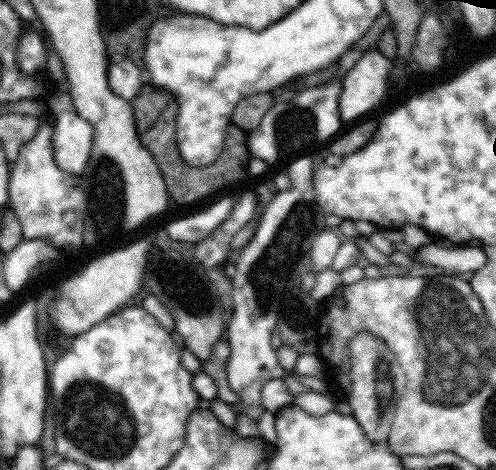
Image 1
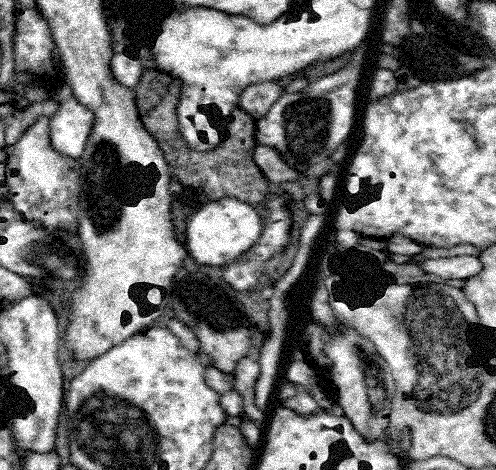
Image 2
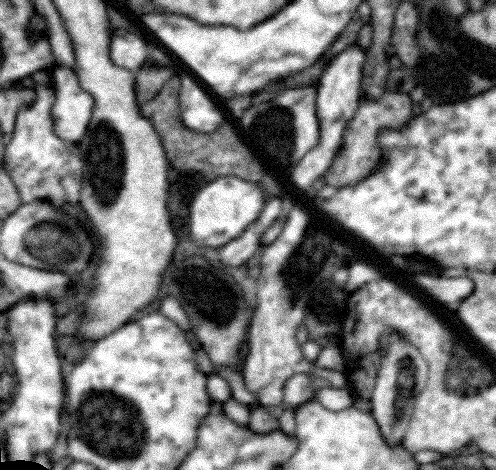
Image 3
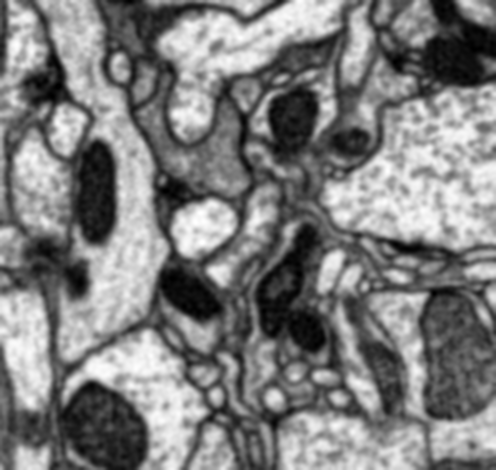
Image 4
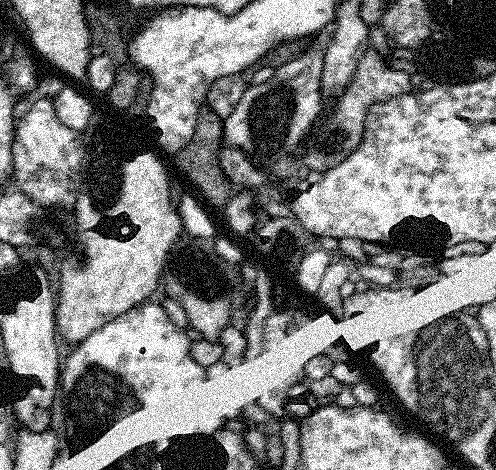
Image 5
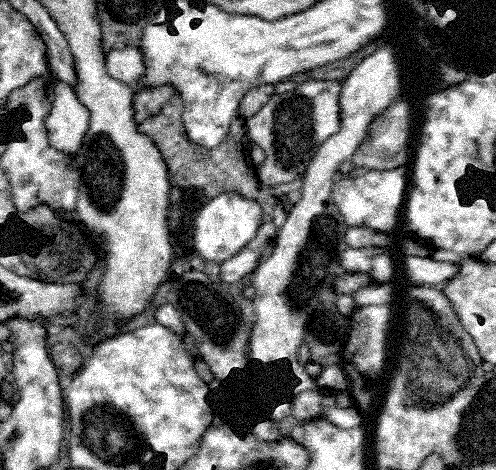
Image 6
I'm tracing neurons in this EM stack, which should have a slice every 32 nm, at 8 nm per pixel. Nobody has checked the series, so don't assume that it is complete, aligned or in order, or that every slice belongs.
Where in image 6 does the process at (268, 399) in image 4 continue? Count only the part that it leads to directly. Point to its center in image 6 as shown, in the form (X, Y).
(306, 406)

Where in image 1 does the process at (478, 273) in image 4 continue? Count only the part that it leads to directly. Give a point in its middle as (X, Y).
(470, 260)

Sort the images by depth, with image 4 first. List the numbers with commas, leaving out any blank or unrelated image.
4, 5, 2, 1, 3, 6

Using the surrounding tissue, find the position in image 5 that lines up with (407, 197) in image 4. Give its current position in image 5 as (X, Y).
(389, 195)

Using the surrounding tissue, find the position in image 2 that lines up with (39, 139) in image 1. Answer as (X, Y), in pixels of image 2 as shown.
(35, 124)

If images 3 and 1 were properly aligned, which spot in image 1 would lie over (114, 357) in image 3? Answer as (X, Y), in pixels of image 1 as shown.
(96, 350)

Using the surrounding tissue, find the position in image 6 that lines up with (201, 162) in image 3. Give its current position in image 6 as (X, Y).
(204, 177)

